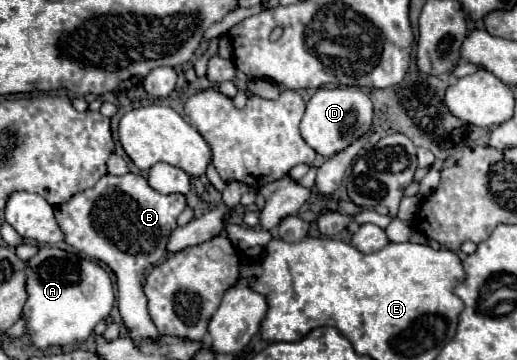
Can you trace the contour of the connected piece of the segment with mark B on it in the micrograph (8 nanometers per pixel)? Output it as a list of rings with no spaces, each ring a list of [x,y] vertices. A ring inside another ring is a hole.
[[[105,174],[93,188],[87,188],[79,194],[75,194],[67,204],[55,208],[55,216],[57,222],[61,226],[61,230],[65,232],[65,242],[71,244],[75,250],[83,252],[89,258],[101,260],[103,264],[107,264],[115,276],[117,276],[117,306],[119,306],[119,314],[125,326],[125,336],[131,338],[135,344],[153,340],[159,342],[161,334],[155,328],[155,324],[149,318],[147,312],[147,296],[143,292],[143,276],[147,274],[147,270],[151,266],[157,266],[165,256],[167,256],[167,240],[171,236],[171,232],[177,228],[177,216],[185,210],[187,202],[183,194],[159,194],[157,190],[153,190],[147,180],[139,174],[125,174],[125,176],[111,176]]]

